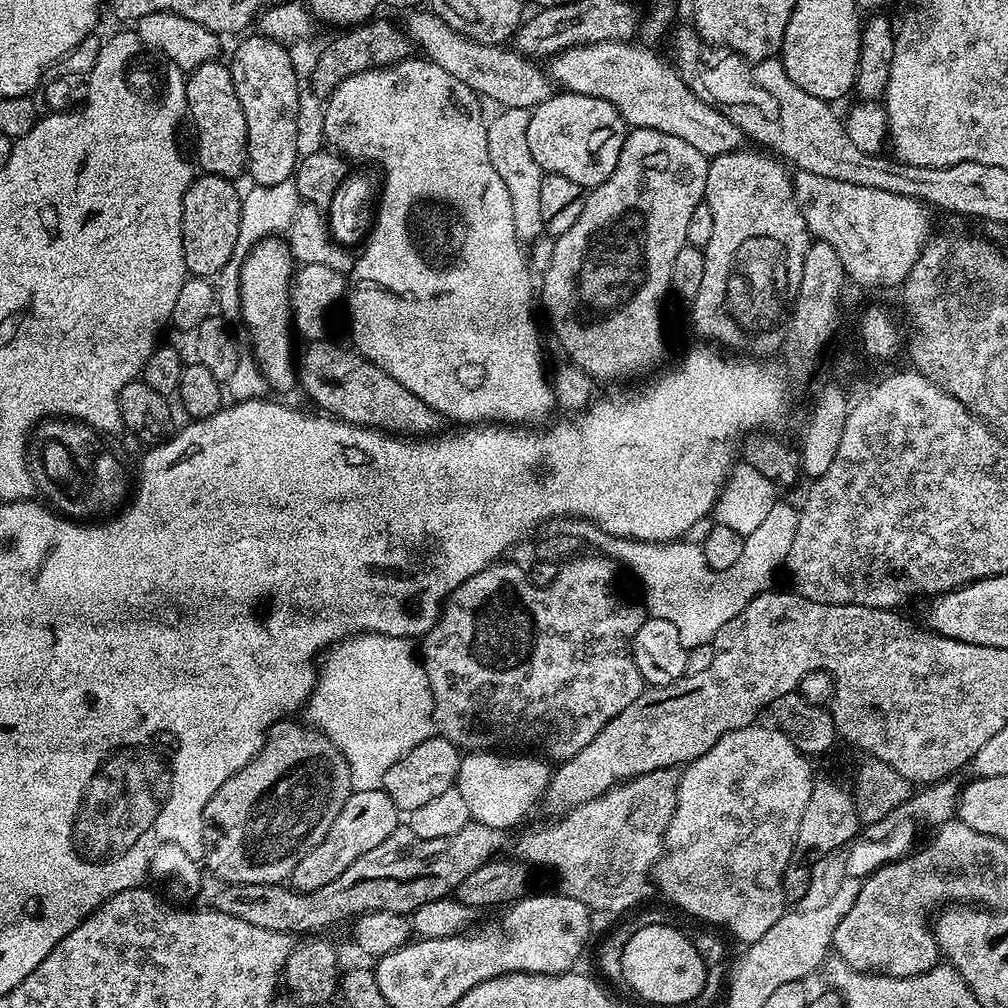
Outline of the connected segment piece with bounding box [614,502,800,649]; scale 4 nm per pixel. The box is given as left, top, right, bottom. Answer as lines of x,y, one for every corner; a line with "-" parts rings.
777,502
758,527
744,537
742,555
730,569
715,571
706,562
703,547
691,540
671,541
666,545
641,540
619,539
615,559
626,564
642,584
645,611
656,618
671,622
678,629
684,648
711,643
722,626
739,614
760,592
773,587
776,571
785,567
794,530
798,530
800,512
792,504

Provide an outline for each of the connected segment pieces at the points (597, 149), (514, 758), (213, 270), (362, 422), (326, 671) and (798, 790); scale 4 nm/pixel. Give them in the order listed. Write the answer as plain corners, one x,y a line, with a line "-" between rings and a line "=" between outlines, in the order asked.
560,90
546,102
531,109
527,127
527,145
530,146
530,153
544,174
570,178
570,182
574,182
580,189
591,190
606,182
610,174
614,174
618,166
618,154
622,154
625,135
624,119
620,117
620,111
610,102
586,94
=
472,750
460,761
455,788
462,794
468,815
475,823
509,830
535,804
541,803
553,769
536,754
501,754
496,750
=
200,174
193,179
192,184
186,190
182,202
182,246
184,247
184,261
189,277
213,278
232,260
236,252
236,244
240,239
240,202
242,199
241,189
236,189
233,181
221,176
209,176
=
316,338
309,344
312,345
305,350
304,357
298,360
298,388
320,407
317,409
348,424
389,434
403,434
408,438
428,438
441,431
440,413
426,406
422,398
410,394
402,382
390,378
386,370
374,366
374,362
359,352
347,352
342,345
331,344
328,338
=
374,632
333,644
323,657
324,665
319,665
316,685
308,696
307,723
323,732
346,758
357,792
381,787
386,770
434,734
430,682
423,663
408,644
405,637
378,636
=
749,726
730,730
720,735
697,760
692,760
683,769
684,772
675,781
676,809
668,823
668,829
664,831
664,851
659,860
656,861
654,869
654,884
660,887
660,892
665,896
669,905
675,906
681,913
689,912
708,924
721,924
728,932
733,932
740,940
745,940
745,945
751,945
766,934
770,926
778,922
781,915
786,911
784,899
784,871
786,866
792,863
796,852
796,835
798,834
798,822
802,822
802,813
806,810
806,802
810,802
810,794
814,783
812,776
812,764
807,755
801,753
799,748
786,738
786,734
775,726
760,728
761,726

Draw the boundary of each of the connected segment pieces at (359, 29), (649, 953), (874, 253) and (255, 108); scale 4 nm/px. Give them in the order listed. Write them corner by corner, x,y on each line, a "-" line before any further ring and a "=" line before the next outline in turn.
373,19
367,24
353,27
351,30
344,30
339,33
337,40
332,40
320,52
320,57
316,60
316,65
312,68
312,88
316,92
324,92
323,94
331,94
336,91
336,87
340,84
345,76
357,76
363,72
374,68
390,68
394,64
399,64
402,60
409,59
410,41
403,31
400,32
388,20
=
670,925
645,926
626,942
618,957
625,982
652,1004
684,1004
704,988
705,957
696,949
695,939
679,930
=
802,170
793,175
793,188
809,233
815,239
826,241
834,247
842,261
845,275
862,286
901,285
931,237
929,209
921,201
908,196
887,193
886,190
877,190
874,187
857,186
850,182
839,182
838,179
825,178
=
253,34
253,36
245,35
240,45
236,48
236,53
230,59
230,67
232,69
232,77
234,78
234,90
238,94
238,102
242,102
242,114
246,114
246,134
248,135
248,162
246,165
247,175
252,175
251,183
253,185
261,184
262,186
278,186
278,182
286,182
292,180
298,163
298,155
296,151
300,148
300,80
296,77
296,68
292,65
292,56
285,45
278,43
276,40
270,40
267,36

